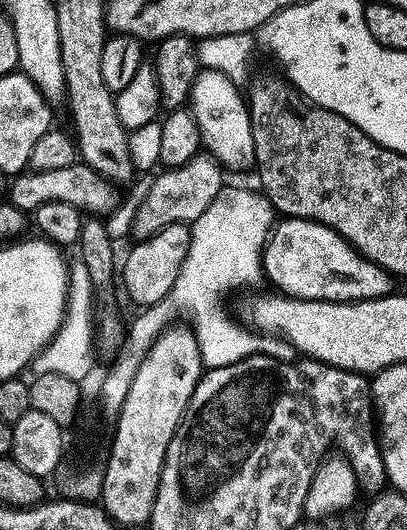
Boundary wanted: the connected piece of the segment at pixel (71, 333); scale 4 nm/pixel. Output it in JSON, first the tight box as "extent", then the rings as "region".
{"extent":[32,262,96,384],"region":[[[77,262],[71,268],[70,306],[67,318],[61,331],[49,346],[34,362],[32,369],[36,375],[58,374],[73,382],[83,384],[94,369],[94,347],[96,349],[96,315],[94,319],[94,296],[96,290],[92,277],[84,263]]]}

